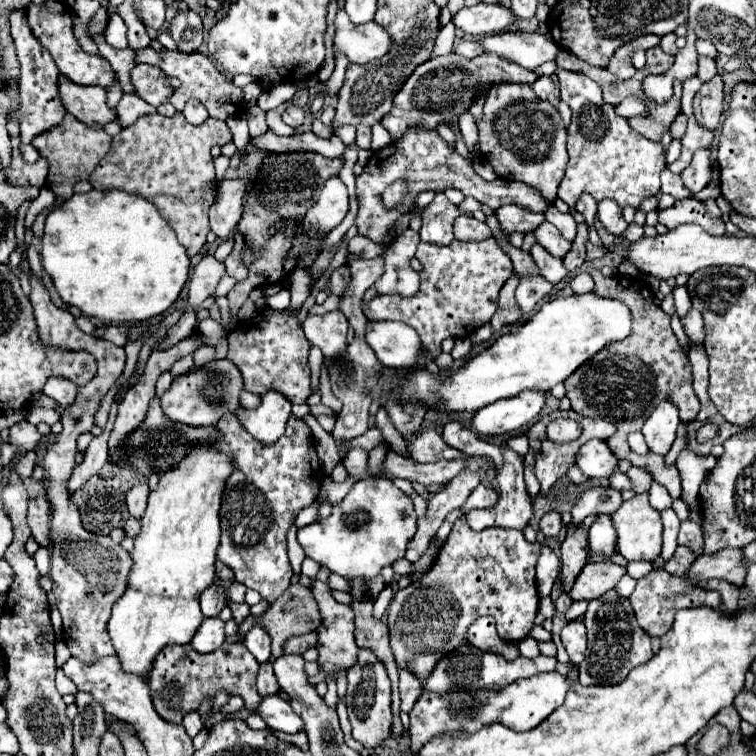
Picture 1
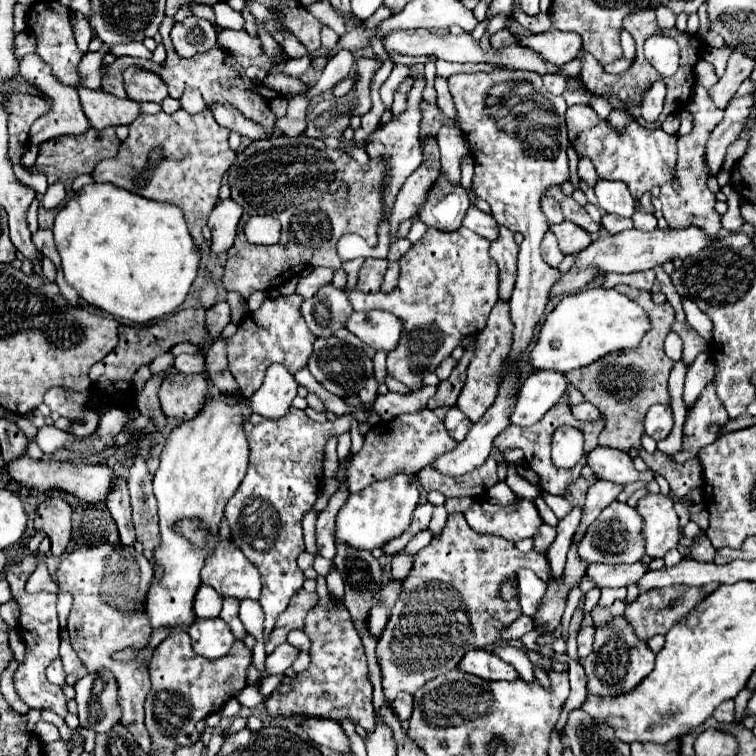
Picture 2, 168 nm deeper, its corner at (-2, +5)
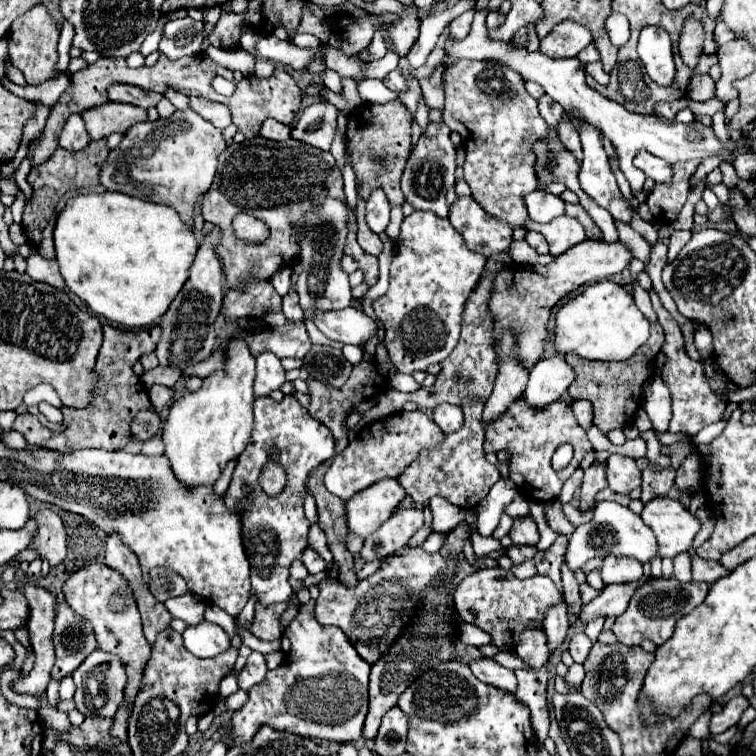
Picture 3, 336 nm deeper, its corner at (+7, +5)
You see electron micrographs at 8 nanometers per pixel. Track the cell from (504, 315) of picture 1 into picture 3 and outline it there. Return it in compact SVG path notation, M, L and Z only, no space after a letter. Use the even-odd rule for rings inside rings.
M468 397L462 403L464 427L456 433L444 437L442 445L430 451L422 451L420 457L398 477L398 483L416 503L426 503L430 497L444 497L460 509L474 509L490 491L490 487L500 479L498 469L486 461L482 443L482 407L484 403L476 397Z

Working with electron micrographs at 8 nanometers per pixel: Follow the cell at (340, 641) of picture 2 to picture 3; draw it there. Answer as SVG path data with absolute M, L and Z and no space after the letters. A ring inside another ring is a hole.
M314 599L300 605L298 615L284 635L292 643L284 663L268 671L264 681L248 691L248 703L232 717L230 739L234 743L250 741L262 725L268 725L302 737L346 743L358 741L368 709L370 665L358 657L342 629L336 625L322 625L314 619Z

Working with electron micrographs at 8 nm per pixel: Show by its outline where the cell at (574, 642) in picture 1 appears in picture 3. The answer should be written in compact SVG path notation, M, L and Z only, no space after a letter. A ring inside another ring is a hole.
M576 633L576 635L572 635L570 645L568 645L570 655L572 655L572 659L574 659L576 663L584 663L584 661L586 661L590 647L592 647L592 641L588 639L586 633Z

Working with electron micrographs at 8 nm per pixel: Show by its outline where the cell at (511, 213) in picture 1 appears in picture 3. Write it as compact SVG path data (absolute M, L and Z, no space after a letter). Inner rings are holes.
M506 251L496 253L494 257L488 257L486 263L486 273L480 279L478 287L472 291L472 295L466 301L466 309L464 309L464 323L462 323L462 337L456 345L456 349L450 353L450 357L446 357L446 361L442 361L442 371L438 373L436 383L430 389L418 389L414 393L382 393L380 399L376 401L376 405L372 409L368 409L366 413L362 413L362 421L364 423L372 423L376 419L382 419L386 415L390 415L392 411L400 411L402 405L406 401L414 401L420 409L434 409L440 403L452 403L452 405L460 405L462 399L466 395L476 395L482 401L486 401L492 393L494 387L494 379L496 379L496 353L494 353L494 317L490 313L490 293L494 291L494 277L498 273L502 273L502 269L506 269L512 263L510 255Z

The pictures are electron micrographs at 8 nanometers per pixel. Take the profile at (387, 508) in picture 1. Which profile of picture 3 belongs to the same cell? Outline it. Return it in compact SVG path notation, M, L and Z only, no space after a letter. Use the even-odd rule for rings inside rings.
M396 479L378 481L362 493L356 493L346 501L346 527L352 535L362 539L370 537L398 507L406 497L406 491Z

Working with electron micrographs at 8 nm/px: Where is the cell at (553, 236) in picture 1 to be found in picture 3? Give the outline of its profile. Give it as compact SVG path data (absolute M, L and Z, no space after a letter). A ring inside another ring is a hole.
M560 215L554 221L546 224L539 224L528 219L525 228L527 230L540 231L546 237L548 245L550 245L550 255L554 255L554 257L562 255L572 245L576 245L576 243L586 239L584 227L576 219L566 217L566 215Z

